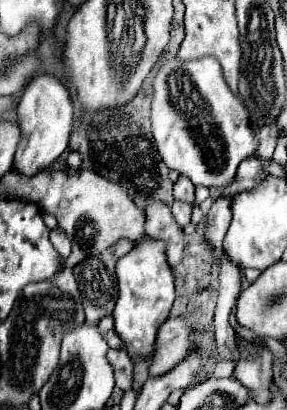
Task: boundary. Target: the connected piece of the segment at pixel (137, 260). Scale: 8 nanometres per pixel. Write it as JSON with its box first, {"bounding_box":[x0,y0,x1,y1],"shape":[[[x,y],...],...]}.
{"bounding_box":[113,237,175,357],"shape":[[[145,237],[141,243],[135,243],[135,247],[117,261],[115,275],[119,287],[119,299],[113,311],[115,331],[125,343],[131,357],[151,357],[157,331],[167,319],[175,299],[173,273],[167,263],[165,243],[151,237]]]}

